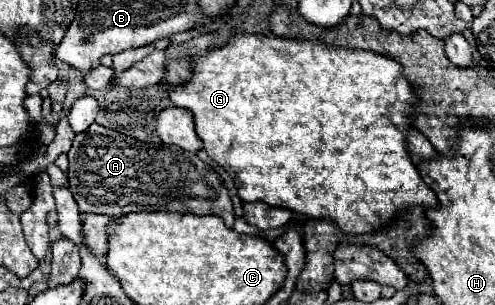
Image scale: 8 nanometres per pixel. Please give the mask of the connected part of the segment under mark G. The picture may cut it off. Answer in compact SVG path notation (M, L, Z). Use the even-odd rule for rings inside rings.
M234 35L224 47L212 49L206 55L200 55L196 63L192 63L192 75L186 83L172 85L168 89L168 101L176 107L188 109L194 117L196 135L204 141L204 151L224 167L236 183L238 197L244 203L264 201L272 207L284 207L312 219L332 219L338 227L346 233L372 233L386 225L398 209L408 205L422 205L422 207L436 207L434 191L422 181L418 169L412 165L408 151L404 147L404 131L412 127L408 119L404 119L404 107L412 103L412 87L404 83L404 75L400 75L400 65L394 59L378 55L374 51L360 51L348 47L326 45L318 41L306 39L286 39L286 37L268 37L268 35Z

